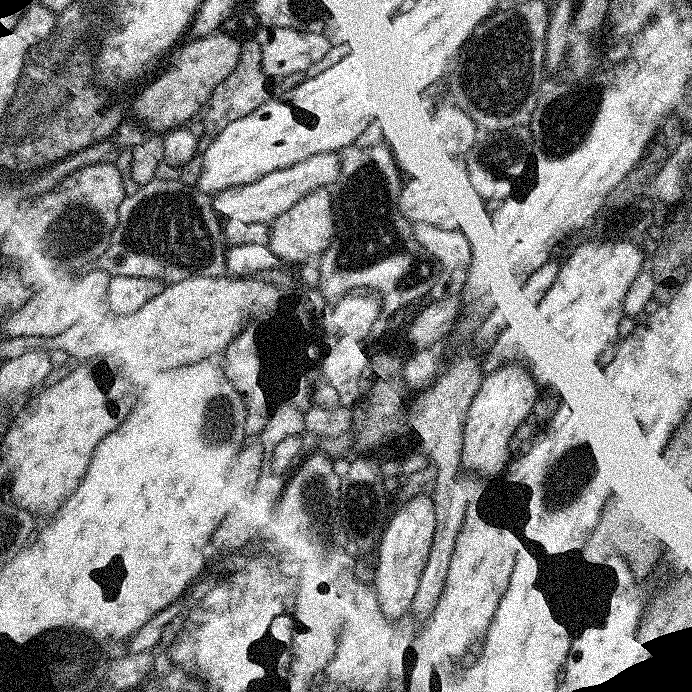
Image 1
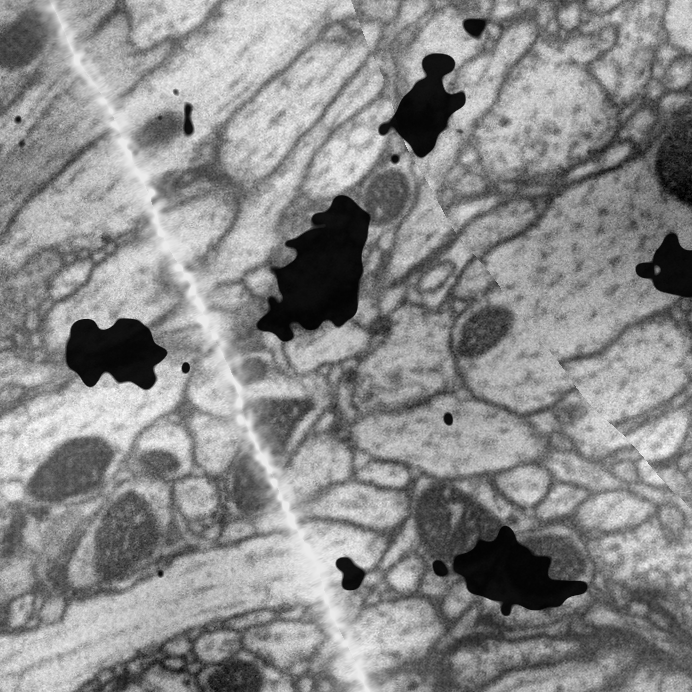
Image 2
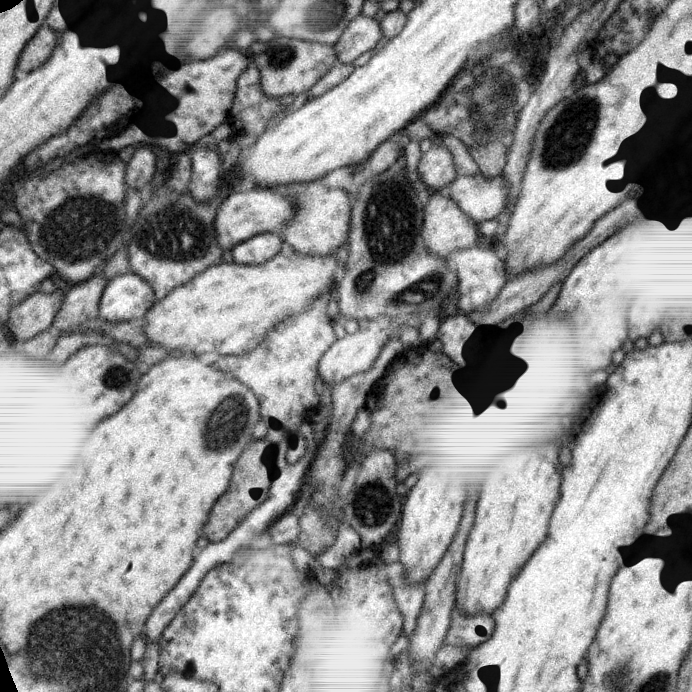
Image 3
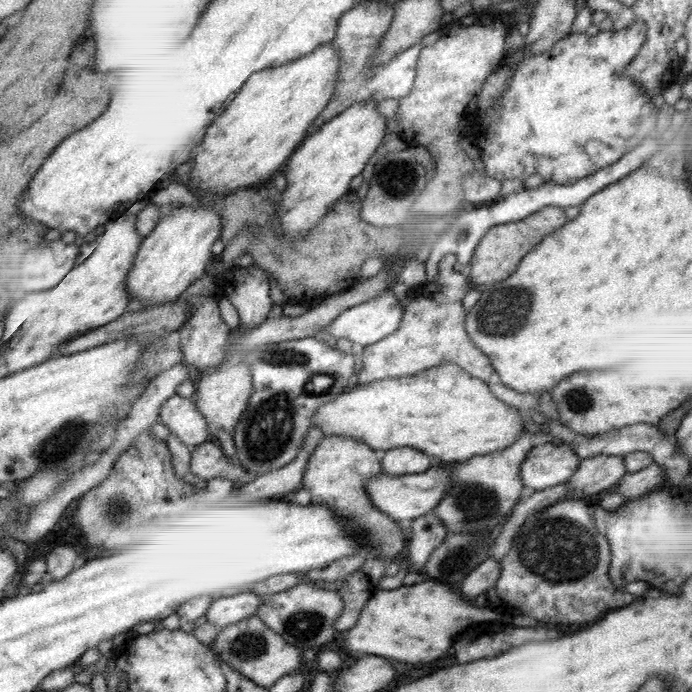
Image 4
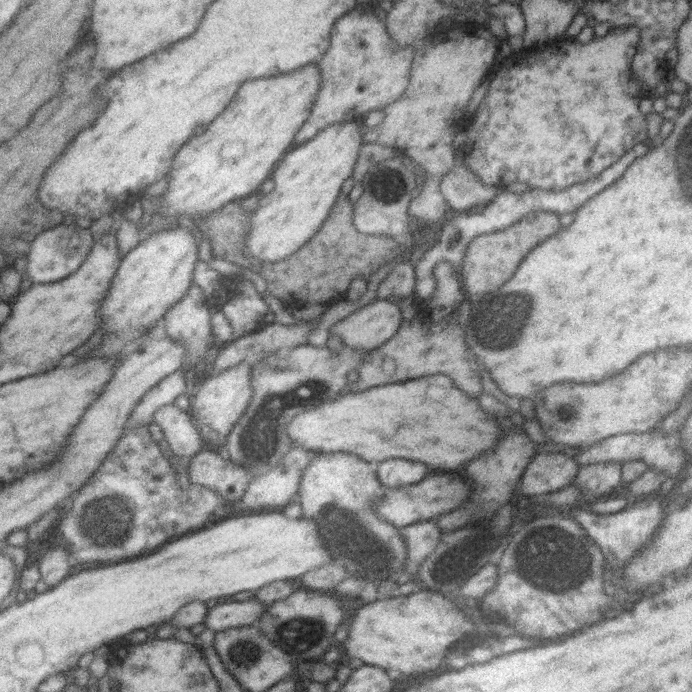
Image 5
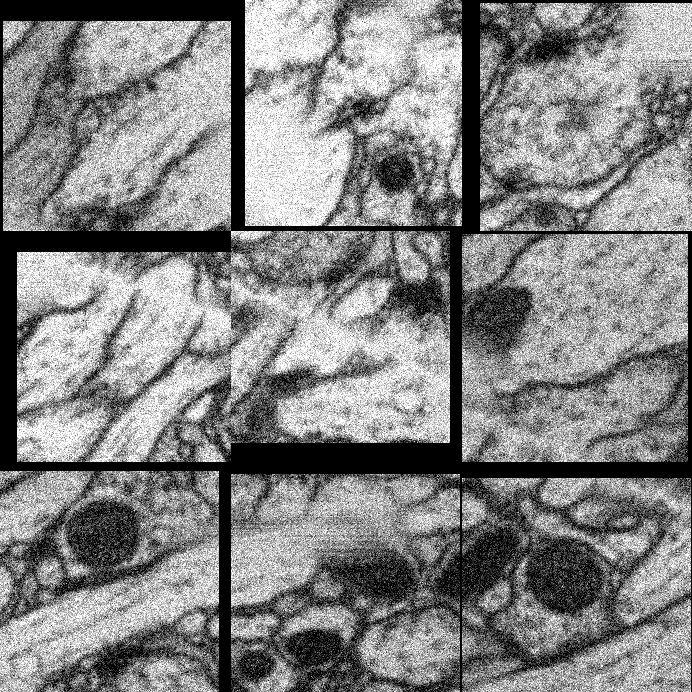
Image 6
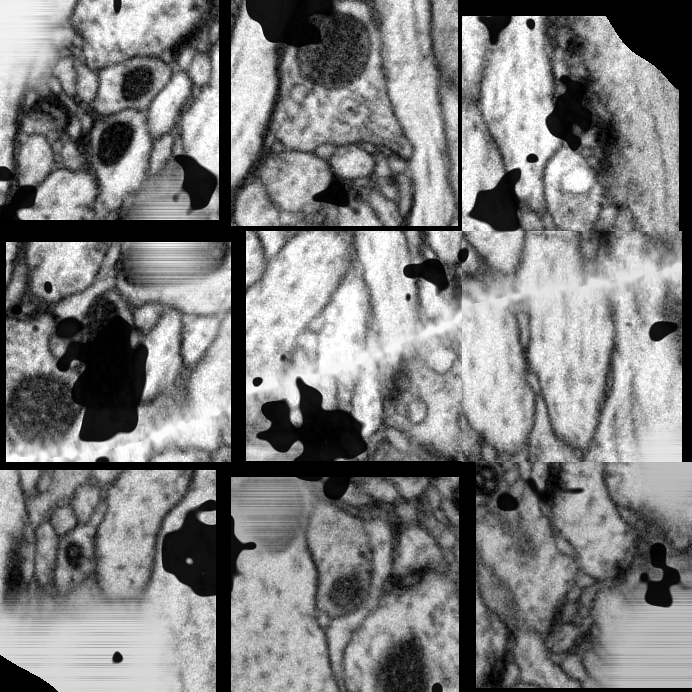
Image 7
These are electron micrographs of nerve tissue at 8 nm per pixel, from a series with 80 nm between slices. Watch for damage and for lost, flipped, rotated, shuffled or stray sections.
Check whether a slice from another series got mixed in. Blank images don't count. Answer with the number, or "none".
none

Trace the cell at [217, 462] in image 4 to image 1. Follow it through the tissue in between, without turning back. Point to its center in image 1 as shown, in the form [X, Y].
[451, 132]

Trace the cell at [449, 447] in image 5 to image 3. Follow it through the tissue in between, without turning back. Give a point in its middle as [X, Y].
[227, 309]

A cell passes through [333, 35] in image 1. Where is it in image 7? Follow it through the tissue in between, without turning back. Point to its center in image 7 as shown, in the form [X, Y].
[163, 113]

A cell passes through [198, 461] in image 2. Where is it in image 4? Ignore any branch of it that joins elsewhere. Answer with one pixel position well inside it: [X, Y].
[220, 398]

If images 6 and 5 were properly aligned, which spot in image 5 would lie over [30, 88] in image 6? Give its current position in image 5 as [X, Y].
[34, 69]

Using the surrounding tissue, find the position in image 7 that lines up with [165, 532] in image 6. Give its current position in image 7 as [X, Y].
[299, 98]

